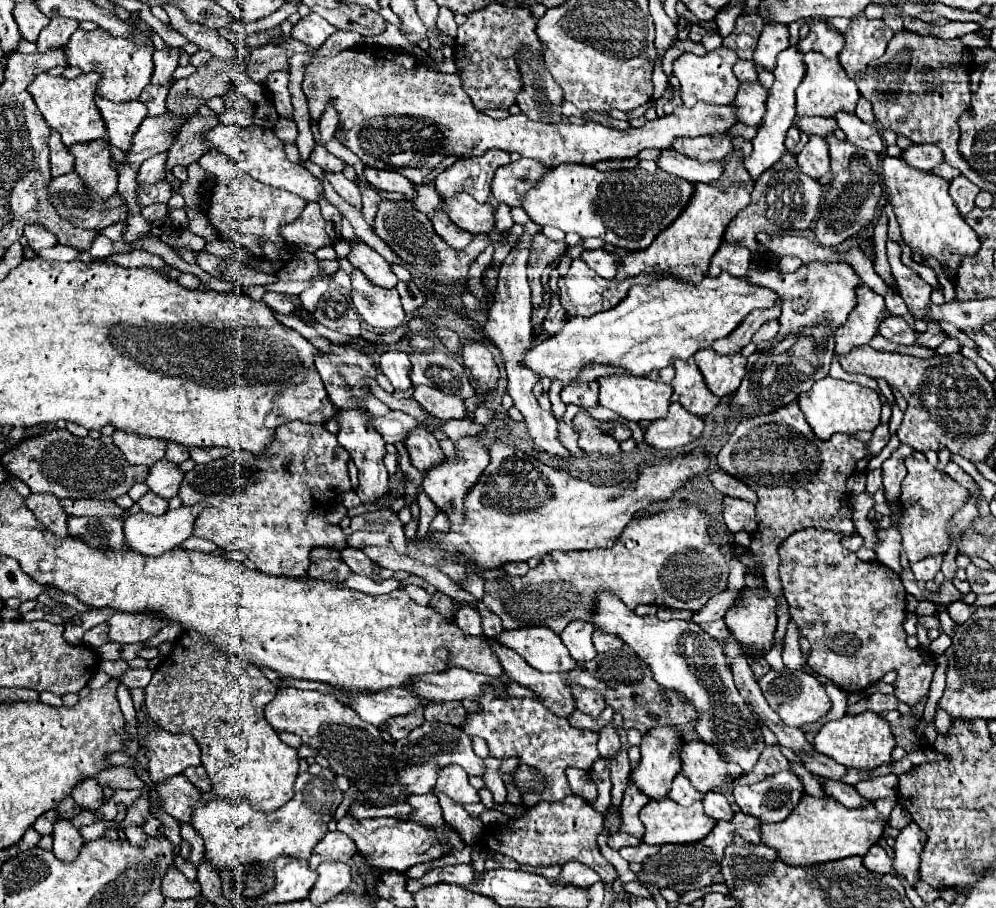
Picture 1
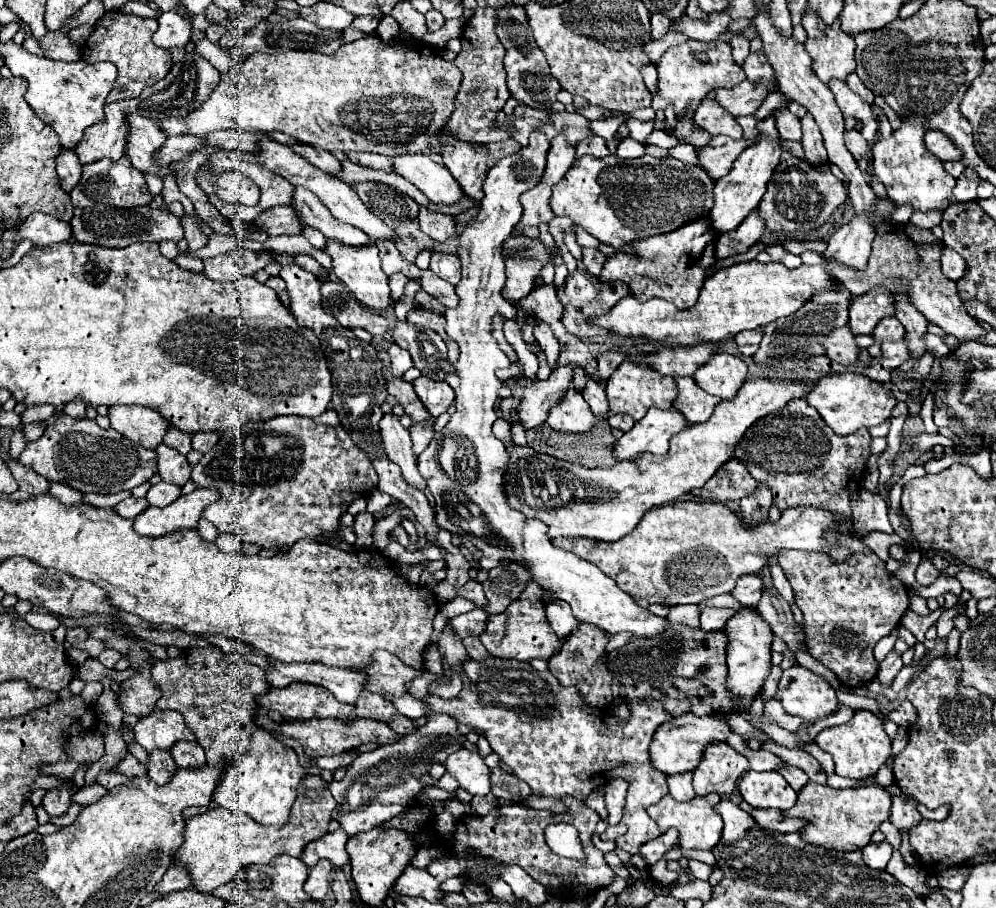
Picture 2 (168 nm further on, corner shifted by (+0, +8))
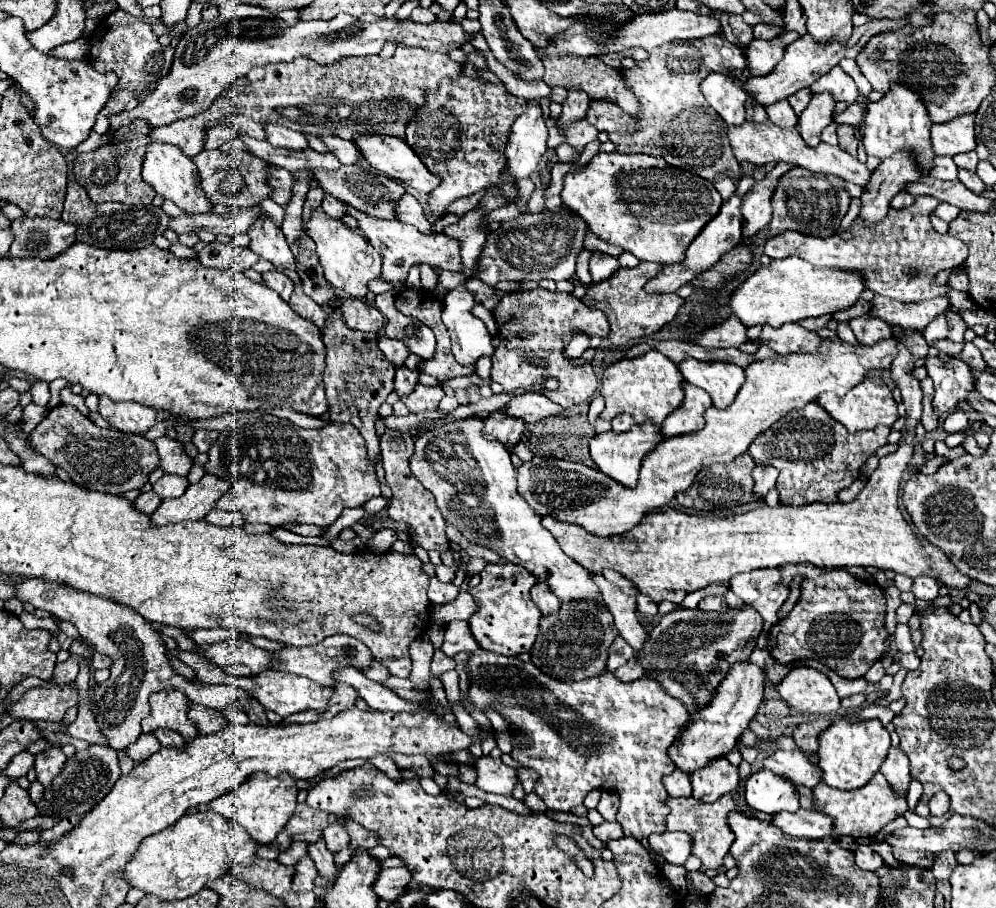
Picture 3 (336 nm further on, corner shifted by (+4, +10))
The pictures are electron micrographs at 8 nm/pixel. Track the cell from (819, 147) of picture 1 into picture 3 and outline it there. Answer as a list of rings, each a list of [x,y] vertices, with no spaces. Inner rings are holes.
[[[813,94],[809,106],[799,116],[799,134],[807,142],[807,146],[817,146],[821,142],[821,130],[831,124],[831,112],[835,108],[835,100],[831,94]]]

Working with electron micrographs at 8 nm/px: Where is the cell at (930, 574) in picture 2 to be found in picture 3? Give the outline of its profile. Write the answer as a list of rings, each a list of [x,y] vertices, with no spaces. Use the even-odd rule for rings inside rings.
[[[915,578],[915,584],[913,584],[913,594],[919,598],[919,600],[933,600],[937,598],[939,594],[939,584],[933,580],[933,578]]]

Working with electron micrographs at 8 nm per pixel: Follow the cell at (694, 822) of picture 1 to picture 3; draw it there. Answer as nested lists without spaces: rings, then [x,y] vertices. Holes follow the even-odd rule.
[[[725,794],[713,804],[703,804],[695,798],[669,798],[667,806],[669,806],[669,814],[665,818],[665,828],[687,832],[693,838],[691,852],[703,862],[703,868],[723,866],[723,856],[729,852],[729,846],[733,842],[733,832],[727,826],[727,814],[735,810],[731,796]]]

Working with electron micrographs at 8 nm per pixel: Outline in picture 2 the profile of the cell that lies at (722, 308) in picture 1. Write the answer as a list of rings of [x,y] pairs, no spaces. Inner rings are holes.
[[[751,260],[735,264],[731,268],[723,268],[709,276],[701,288],[699,300],[683,312],[679,312],[667,300],[639,302],[629,294],[619,300],[617,306],[611,308],[605,316],[591,318],[591,324],[609,328],[621,336],[643,336],[669,346],[701,344],[709,340],[717,342],[733,338],[737,332],[757,330],[775,322],[777,318],[791,316],[805,302],[809,302],[815,292],[833,288],[837,284],[839,282],[833,280],[821,266],[801,264],[799,268],[789,270],[781,262],[761,264],[757,260]]]

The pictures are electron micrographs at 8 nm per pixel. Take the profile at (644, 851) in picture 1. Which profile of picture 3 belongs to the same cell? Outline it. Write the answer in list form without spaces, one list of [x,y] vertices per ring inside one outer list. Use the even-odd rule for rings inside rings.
[[[663,832],[649,836],[649,848],[663,856],[669,864],[683,866],[691,856],[691,836],[685,832]]]

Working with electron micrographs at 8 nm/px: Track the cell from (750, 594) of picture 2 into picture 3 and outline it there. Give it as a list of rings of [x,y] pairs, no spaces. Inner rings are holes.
[[[753,570],[747,574],[735,574],[731,578],[731,590],[747,606],[759,610],[765,632],[777,624],[777,610],[789,596],[789,588],[781,584],[779,570]]]

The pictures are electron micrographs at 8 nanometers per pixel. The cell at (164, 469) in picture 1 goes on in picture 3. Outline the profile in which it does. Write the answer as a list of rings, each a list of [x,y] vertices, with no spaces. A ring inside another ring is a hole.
[[[161,436],[155,440],[157,452],[159,452],[159,468],[165,474],[177,474],[177,476],[187,476],[193,460],[187,456],[185,448],[181,446],[181,442],[169,438],[169,436]]]

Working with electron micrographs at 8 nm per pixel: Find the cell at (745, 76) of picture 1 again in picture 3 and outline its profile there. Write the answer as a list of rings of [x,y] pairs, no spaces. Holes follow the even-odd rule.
[[[741,16],[731,18],[731,28],[733,28],[733,34],[737,36],[737,40],[741,42],[741,46],[747,46],[753,40],[753,30],[751,30],[751,26],[747,26],[741,20]]]

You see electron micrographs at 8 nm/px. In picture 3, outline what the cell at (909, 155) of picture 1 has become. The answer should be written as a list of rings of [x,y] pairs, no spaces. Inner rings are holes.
[[[959,116],[945,124],[931,126],[931,142],[937,156],[955,156],[961,152],[975,150],[975,116]]]

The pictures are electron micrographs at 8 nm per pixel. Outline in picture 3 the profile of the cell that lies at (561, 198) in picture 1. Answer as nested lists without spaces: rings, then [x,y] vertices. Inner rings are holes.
[[[597,152],[589,164],[575,172],[567,172],[563,178],[563,204],[579,214],[587,222],[587,230],[597,238],[615,244],[643,262],[657,264],[677,264],[685,258],[687,246],[701,232],[701,228],[719,212],[721,194],[713,184],[693,172],[687,172],[677,166],[663,166],[661,158],[647,154],[619,154],[619,152]]]

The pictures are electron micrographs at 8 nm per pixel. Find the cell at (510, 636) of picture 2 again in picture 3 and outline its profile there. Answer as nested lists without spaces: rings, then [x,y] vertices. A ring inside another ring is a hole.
[[[501,558],[497,564],[487,564],[481,570],[481,582],[469,590],[479,602],[479,612],[469,618],[469,628],[483,650],[503,656],[517,656],[531,650],[539,634],[541,620],[541,612],[531,600],[529,592],[535,584],[535,578],[531,578],[523,566],[507,562],[505,558]]]

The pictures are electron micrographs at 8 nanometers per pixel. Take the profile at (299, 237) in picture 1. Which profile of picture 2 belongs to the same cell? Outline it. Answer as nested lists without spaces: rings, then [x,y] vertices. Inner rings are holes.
[[[273,206],[265,212],[261,212],[255,220],[255,226],[263,228],[269,236],[279,236],[279,234],[301,234],[303,224],[299,222],[297,214],[289,206]]]

